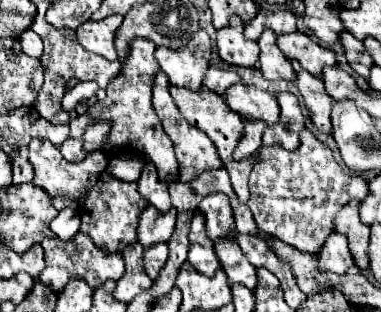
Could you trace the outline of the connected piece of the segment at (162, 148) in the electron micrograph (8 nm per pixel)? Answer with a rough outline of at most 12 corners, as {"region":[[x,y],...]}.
{"region":[[132,39],[90,119],[112,123],[110,145],[144,153],[166,181],[178,173],[150,105],[156,45]]}

